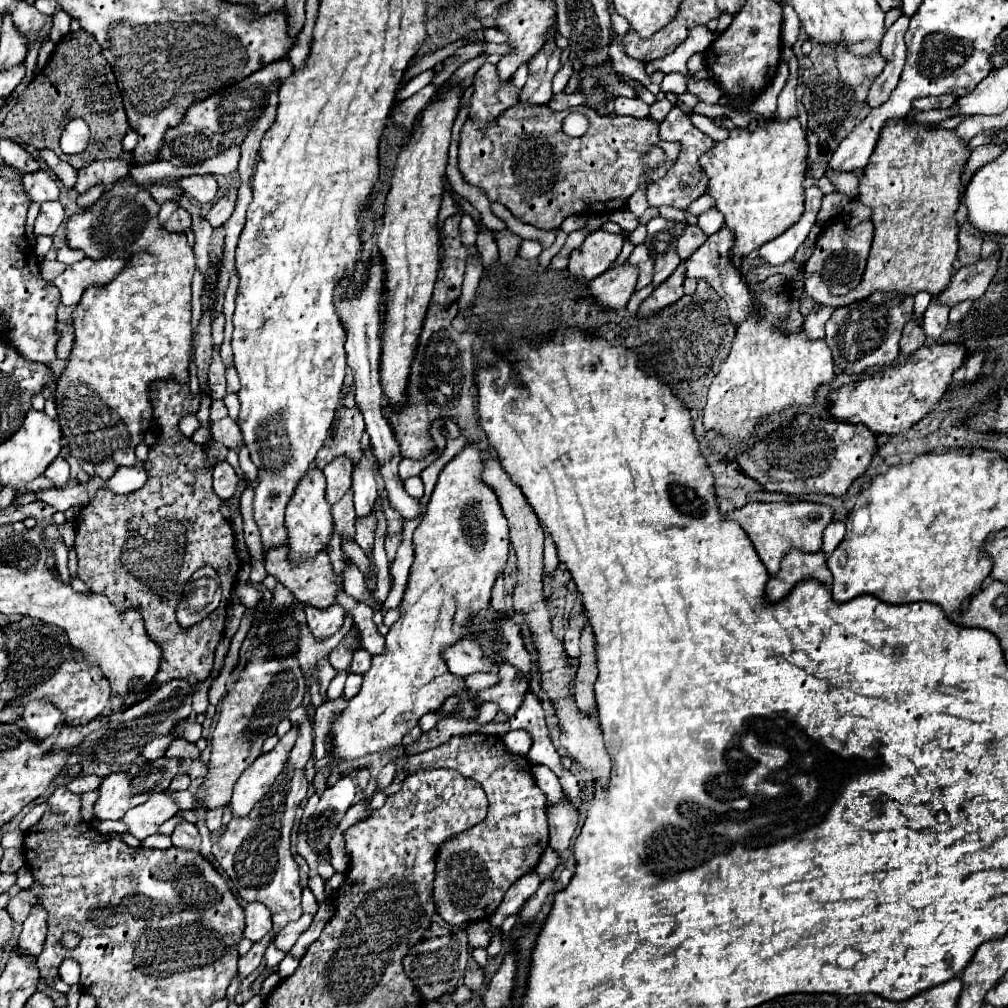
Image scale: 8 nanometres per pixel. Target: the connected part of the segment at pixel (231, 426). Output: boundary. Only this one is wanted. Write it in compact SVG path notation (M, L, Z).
M230 416L214 422L214 424L210 426L210 432L212 432L214 440L222 442L226 448L230 448L230 450L234 450L234 452L240 452L242 442L244 442L244 440L242 440L242 432L240 432L238 424L236 424Z

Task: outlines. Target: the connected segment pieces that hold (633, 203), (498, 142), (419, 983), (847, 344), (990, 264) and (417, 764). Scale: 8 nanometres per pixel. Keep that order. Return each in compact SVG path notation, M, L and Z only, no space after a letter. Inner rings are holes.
M640 188L640 192L636 192L630 200L630 212L640 218L646 212L646 208L648 208L648 202L646 202L646 196L644 196L644 188Z
M516 104L508 108L502 116L498 116L490 124L474 124L466 122L460 134L460 172L464 180L476 188L480 188L490 202L504 204L514 218L532 224L542 230L556 230L564 218L572 214L608 214L626 206L628 198L638 190L642 182L656 182L656 176L662 178L678 160L680 144L678 142L662 142L658 138L660 122L654 118L634 118L634 116L600 116L590 108L578 106L578 110L588 118L590 128L580 138L570 138L562 132L562 120L566 112L552 112L546 104ZM660 144L666 152L666 162L656 172L644 172L640 164L640 156L652 146Z
M462 930L452 936L430 938L430 940L422 940L420 944L416 944L416 948L408 952L408 956L404 956L404 970L412 978L420 994L424 996L424 1002L430 1002L430 1000L436 1000L438 996L444 996L458 984L458 980L466 972L468 956L470 956L470 946Z
M872 294L860 302L844 308L836 308L826 322L824 342L832 350L832 360L840 372L864 372L874 366L892 366L898 358L900 332L912 316L914 298L906 298L904 304L890 294Z
M996 252L988 260L978 260L972 266L960 268L952 276L950 286L944 292L940 292L936 296L936 300L942 306L948 306L948 308L954 308L956 304L960 304L964 300L978 300L986 292L992 276L994 276L994 272L998 268L998 256L1000 254Z
M472 734L472 736L458 736L452 738L450 742L418 752L408 758L404 772L416 772L422 766L428 768L452 768L458 770L460 774L476 780L486 796L488 796L488 814L486 818L476 824L474 828L468 828L456 836L452 836L448 842L442 844L436 860L436 880L434 880L434 902L438 908L438 914L452 926L476 922L476 920L486 920L490 918L496 908L500 906L504 892L526 872L530 872L542 852L548 846L548 820L546 820L546 800L544 792L536 788L536 782L530 772L530 762L524 756L514 756L504 748L502 738L496 736L486 736L486 734Z

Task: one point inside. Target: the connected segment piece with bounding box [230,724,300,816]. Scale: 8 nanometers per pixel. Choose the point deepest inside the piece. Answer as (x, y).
(257, 779)

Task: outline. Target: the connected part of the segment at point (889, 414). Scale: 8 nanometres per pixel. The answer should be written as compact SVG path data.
M930 344L916 350L908 360L898 366L886 368L882 374L872 378L852 382L830 394L830 412L832 416L850 422L866 424L874 434L898 436L906 434L916 422L920 422L928 412L932 412L940 398L946 392L946 386L952 382L954 370L958 370L968 352L962 344Z

